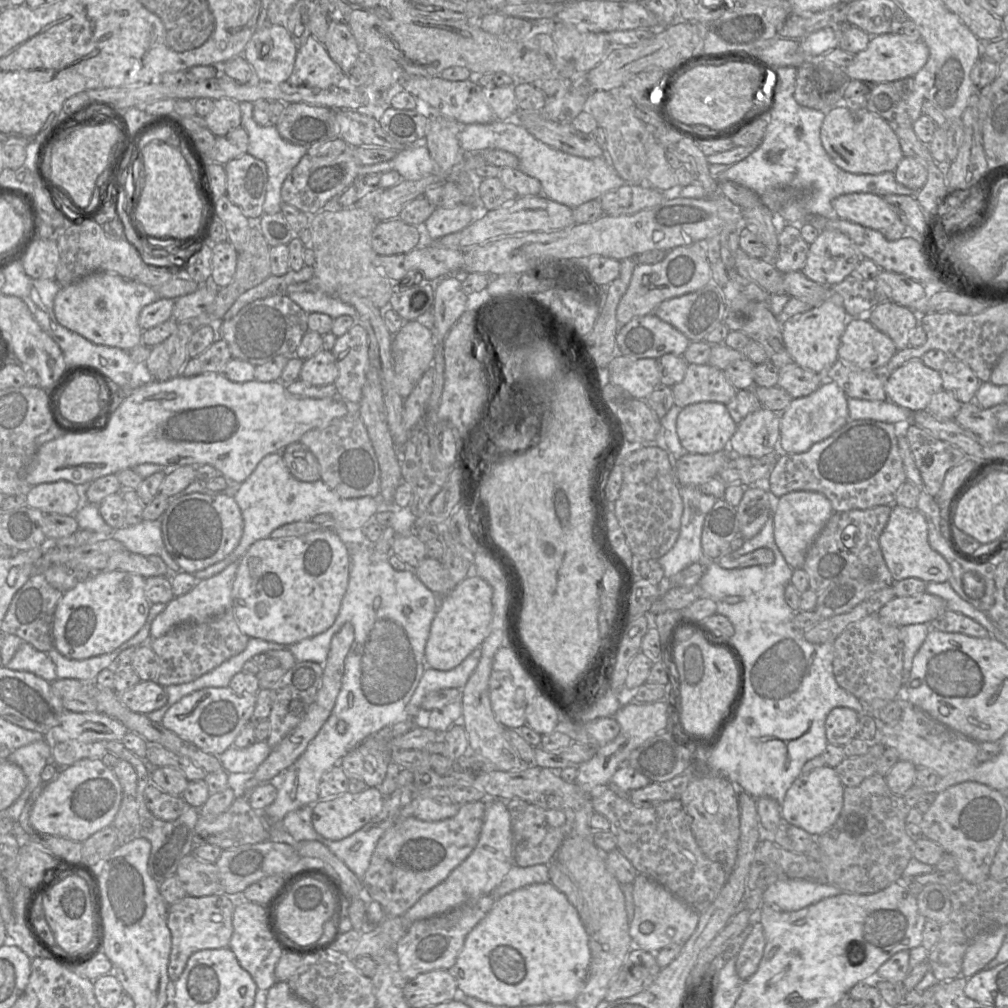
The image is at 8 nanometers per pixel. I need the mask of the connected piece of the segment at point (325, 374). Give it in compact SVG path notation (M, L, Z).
M320 350L303 360L299 379L313 386L333 384L338 377L338 367L331 351Z

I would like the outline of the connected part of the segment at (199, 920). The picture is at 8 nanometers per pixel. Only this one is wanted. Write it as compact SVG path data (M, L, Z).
M225 893L202 897L186 895L180 901L168 906L167 926L171 933L168 977L171 982L178 980L193 953L199 950L228 947L233 934L234 908Z

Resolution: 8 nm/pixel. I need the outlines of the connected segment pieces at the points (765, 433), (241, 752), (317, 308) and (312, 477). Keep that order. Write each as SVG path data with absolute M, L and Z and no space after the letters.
M761 406L756 411L748 414L737 424L736 431L729 441L729 450L733 456L750 456L757 458L772 453L775 453L777 457L783 454L794 454L794 453L785 453L780 449L779 431L780 431L780 415Z
M256 741L246 748L231 746L218 759L227 773L254 774L271 750L266 741Z
M292 292L286 294L293 302L299 305L307 314L324 313L333 319L341 315L349 315L357 321L357 311L351 305L345 304L337 297L331 297L322 292Z
M300 442L286 446L282 457L290 473L299 481L315 482L321 479L320 466L315 455Z

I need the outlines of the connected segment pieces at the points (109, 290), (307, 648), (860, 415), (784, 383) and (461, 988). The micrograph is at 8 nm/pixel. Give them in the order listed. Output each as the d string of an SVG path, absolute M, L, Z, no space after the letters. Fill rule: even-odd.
M93 273L76 282L61 286L54 299L54 314L63 327L98 345L130 351L142 344L138 318L141 310L159 299L156 290L127 280L114 273Z
M375 543L347 544L349 550L349 582L346 593L342 599L338 616L333 625L325 632L311 638L306 638L295 644L283 645L265 641L259 638L250 638L247 647L240 654L226 660L215 669L203 674L194 681L170 685L166 687L167 703L148 714L148 718L161 723L166 711L182 697L208 687L228 687L233 676L242 671L243 665L255 655L270 650L288 650L297 662L315 662L323 665L328 657L331 640L345 623L354 627L354 641L346 656L341 688L335 706L316 737L310 742L304 753L276 780L277 797L274 802L261 813L271 823L282 823L287 813L307 805L314 805L319 799L318 789L324 774L352 749L362 743L369 736L391 724L406 719L406 706L410 701L420 679L426 669L425 647L429 638L432 621L439 607L439 597L428 589L417 577L415 572L397 571L389 560L381 562L371 561L371 548Z
M848 398L849 420L873 419L904 426L911 421L910 410L890 400Z
M792 362L778 371L777 386L786 390L792 398L804 397L816 391L825 375L804 369Z
M550 881L546 883L532 884L512 891L498 898L487 913L487 915L471 930L465 939L455 964L449 969L455 978L458 993L461 996L470 996L483 1002L508 1007L522 1007L553 1003L574 1003L577 996L582 991L588 976L590 963L589 938L584 924L577 909L568 901L566 895L559 891Z

